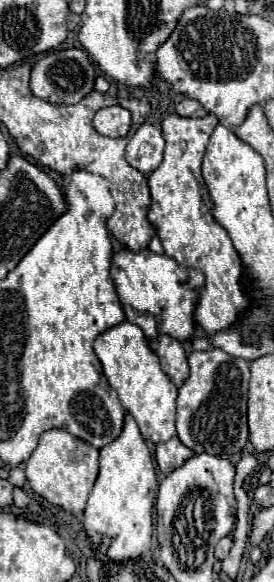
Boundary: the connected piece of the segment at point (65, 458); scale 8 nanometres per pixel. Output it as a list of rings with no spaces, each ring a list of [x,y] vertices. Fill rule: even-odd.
[[[47,430],[39,438],[39,446],[25,462],[25,474],[31,484],[31,490],[43,496],[53,506],[79,516],[85,510],[89,492],[99,474],[99,450],[91,444],[71,436],[63,430]]]

